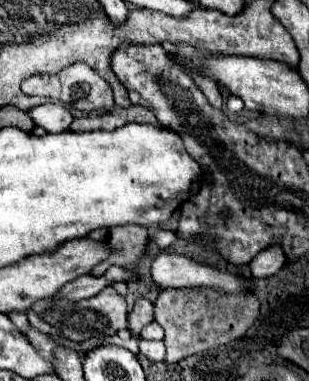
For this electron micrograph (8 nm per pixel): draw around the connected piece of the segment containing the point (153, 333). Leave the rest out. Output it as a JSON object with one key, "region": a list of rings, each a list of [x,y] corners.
{"region":[[[152,322],[152,324],[148,324],[146,328],[142,328],[140,336],[142,336],[144,340],[162,340],[162,338],[164,338],[164,330],[162,330],[162,326],[160,326],[158,322]]]}

